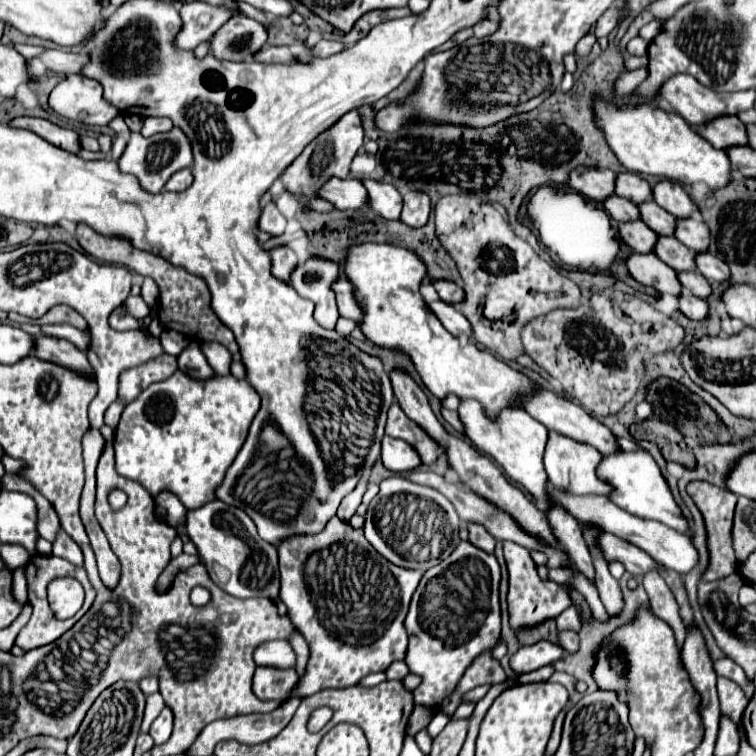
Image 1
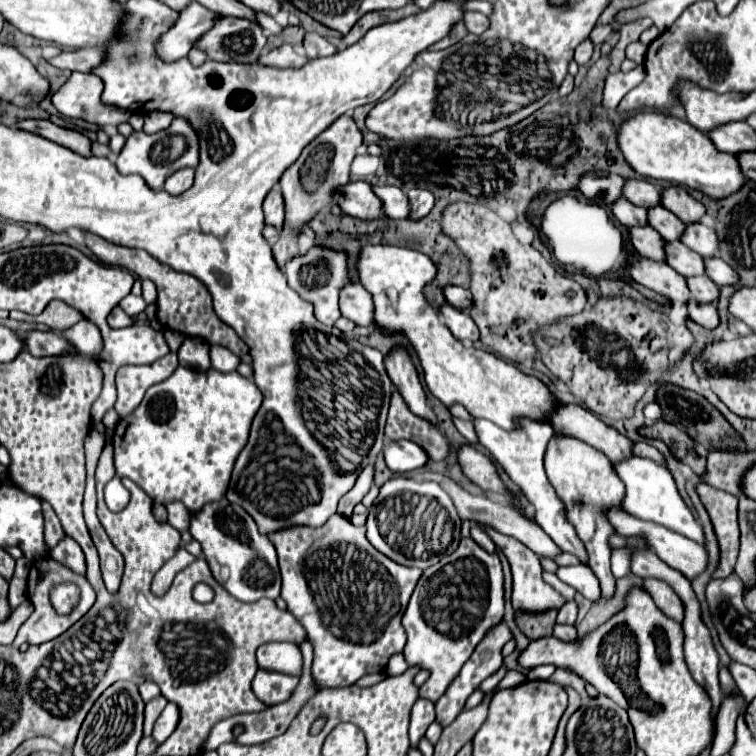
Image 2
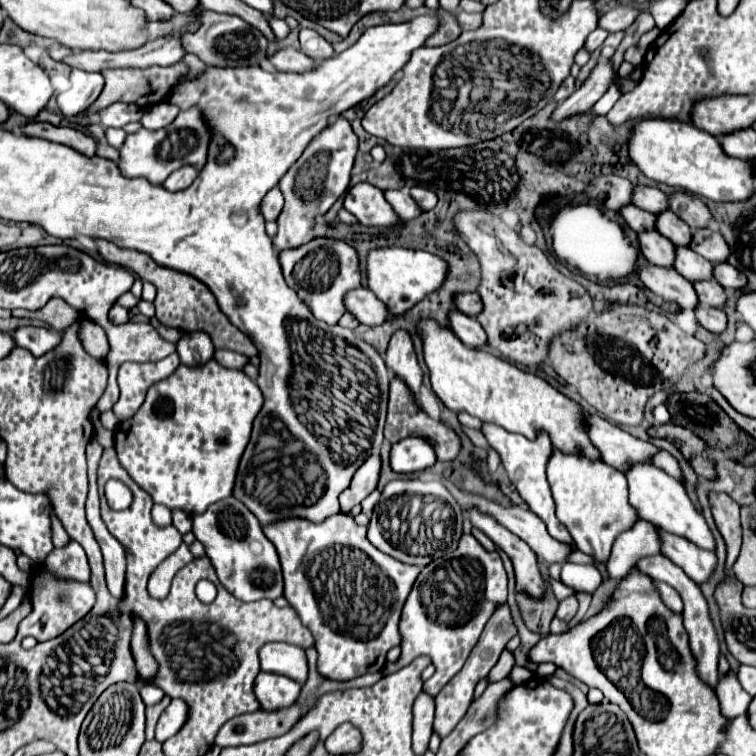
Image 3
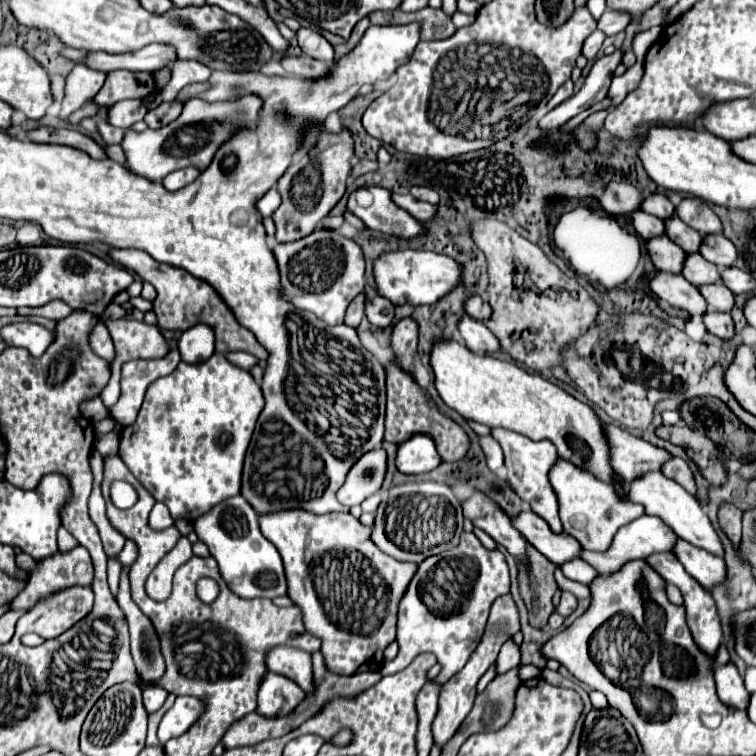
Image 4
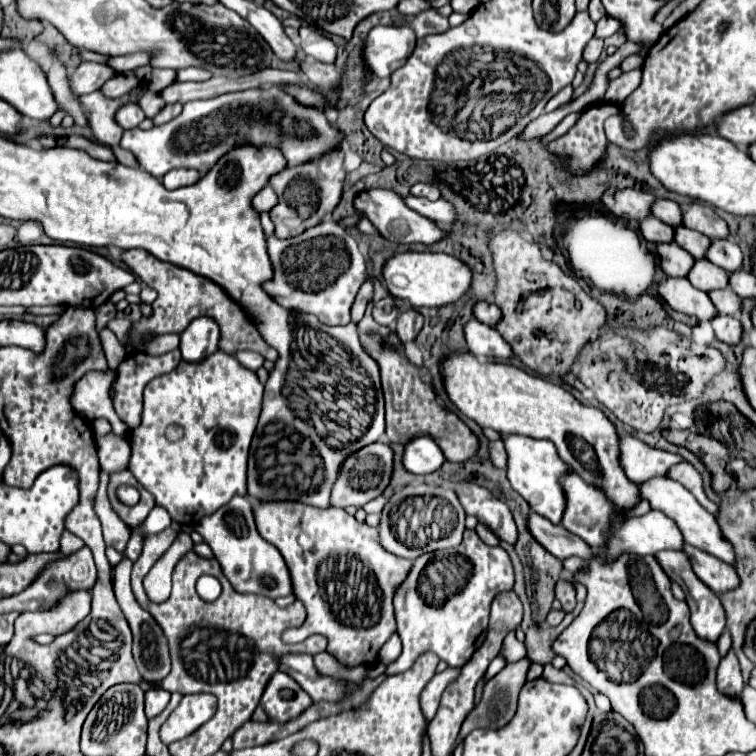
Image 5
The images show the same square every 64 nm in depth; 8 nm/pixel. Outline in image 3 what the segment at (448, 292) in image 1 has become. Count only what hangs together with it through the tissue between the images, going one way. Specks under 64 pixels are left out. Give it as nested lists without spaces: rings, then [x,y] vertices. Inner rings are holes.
[[[474,292],[474,294],[460,294],[454,298],[456,302],[456,308],[468,316],[478,316],[478,312],[482,312],[482,300],[480,296]]]

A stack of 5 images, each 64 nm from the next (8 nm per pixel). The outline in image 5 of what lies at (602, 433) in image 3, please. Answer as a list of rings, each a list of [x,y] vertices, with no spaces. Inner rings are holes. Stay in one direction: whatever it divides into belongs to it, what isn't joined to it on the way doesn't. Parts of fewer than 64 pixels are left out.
[[[634,436],[620,438],[620,464],[626,476],[636,484],[652,480],[654,476],[668,476],[668,470],[680,462],[684,462],[682,456],[650,448]]]

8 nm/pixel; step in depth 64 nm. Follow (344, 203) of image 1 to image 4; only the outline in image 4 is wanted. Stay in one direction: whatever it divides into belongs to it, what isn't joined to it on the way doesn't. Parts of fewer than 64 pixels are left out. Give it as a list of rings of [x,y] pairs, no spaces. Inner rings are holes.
[[[358,188],[348,198],[348,210],[364,220],[370,230],[378,230],[388,236],[410,240],[428,232],[420,220],[410,216],[404,208],[394,206],[392,192],[386,188]]]

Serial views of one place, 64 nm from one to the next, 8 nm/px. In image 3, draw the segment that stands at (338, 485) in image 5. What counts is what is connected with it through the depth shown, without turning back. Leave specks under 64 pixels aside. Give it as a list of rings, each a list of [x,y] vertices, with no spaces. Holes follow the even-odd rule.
[[[372,454],[364,460],[364,464],[354,472],[350,486],[342,492],[340,496],[340,506],[342,512],[350,512],[352,506],[360,504],[370,492],[376,490],[378,486],[378,478],[380,478],[380,470],[382,470],[382,460],[380,454]]]

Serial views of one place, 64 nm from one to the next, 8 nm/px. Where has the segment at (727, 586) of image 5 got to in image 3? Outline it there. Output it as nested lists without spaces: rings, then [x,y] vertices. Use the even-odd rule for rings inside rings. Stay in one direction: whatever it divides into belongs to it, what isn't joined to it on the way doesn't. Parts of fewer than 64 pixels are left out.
[[[660,532],[660,536],[664,556],[678,564],[696,584],[704,584],[706,580],[710,580],[718,562],[714,552],[706,552],[682,536],[674,536],[668,532]]]

